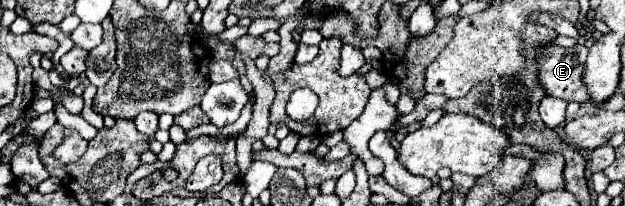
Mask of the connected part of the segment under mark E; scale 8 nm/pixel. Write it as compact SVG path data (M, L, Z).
M547 44L539 48L539 56L539 80L549 96L577 104L589 100L589 90L583 82L585 46L575 44L573 48L557 48Z

